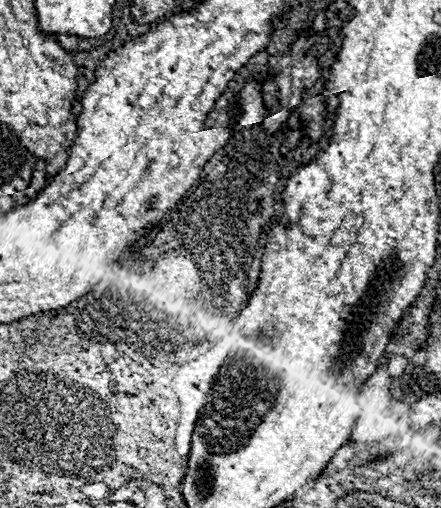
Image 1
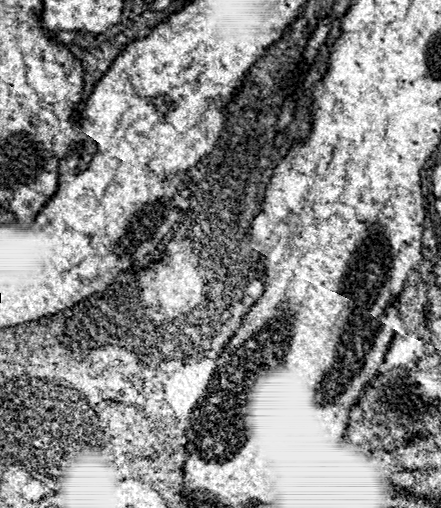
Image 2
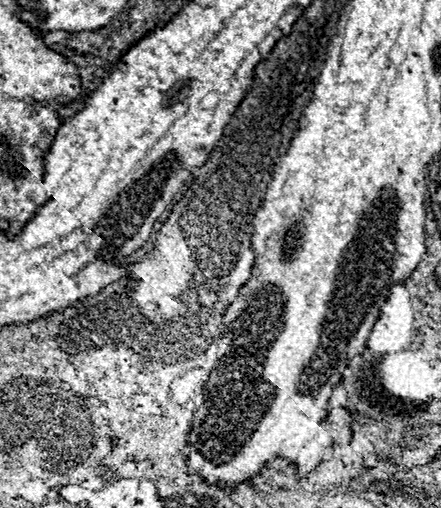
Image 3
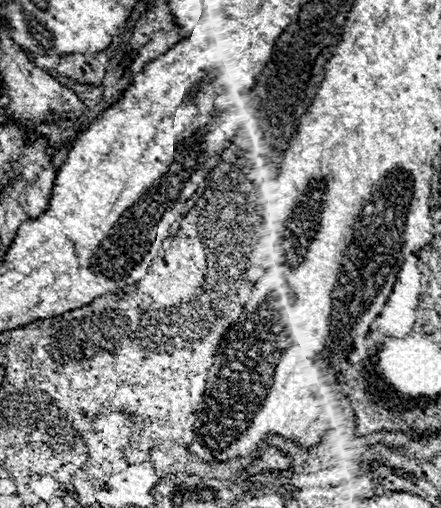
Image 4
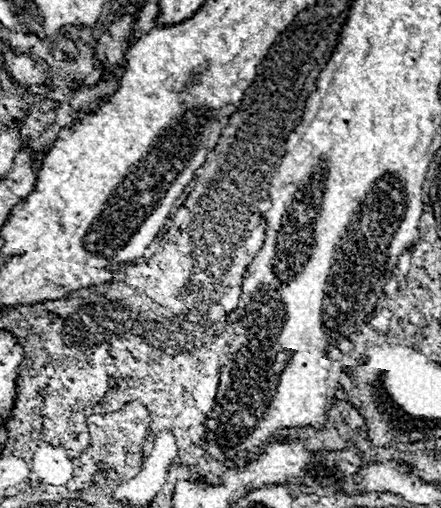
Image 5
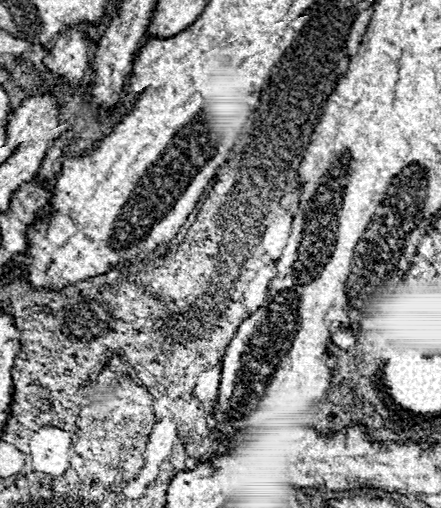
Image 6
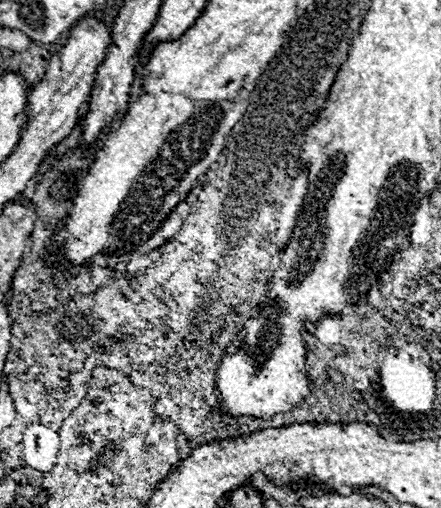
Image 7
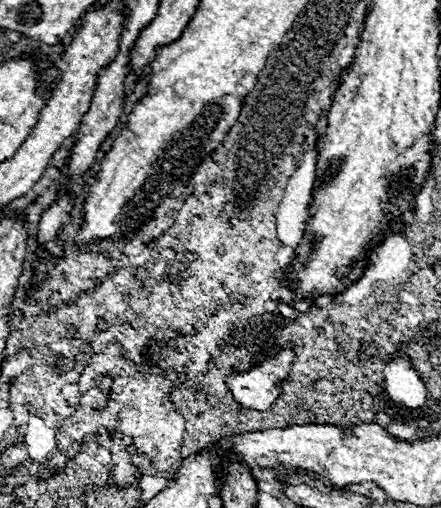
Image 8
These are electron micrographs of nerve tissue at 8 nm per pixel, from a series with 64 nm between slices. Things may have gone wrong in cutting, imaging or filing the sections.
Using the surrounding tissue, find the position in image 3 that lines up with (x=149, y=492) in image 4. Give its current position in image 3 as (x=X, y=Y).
(x=152, y=501)

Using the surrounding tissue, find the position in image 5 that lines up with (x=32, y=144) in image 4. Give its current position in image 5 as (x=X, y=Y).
(x=21, y=124)

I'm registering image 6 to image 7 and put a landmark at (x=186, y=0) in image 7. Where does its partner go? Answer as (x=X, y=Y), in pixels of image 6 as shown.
(x=177, y=3)

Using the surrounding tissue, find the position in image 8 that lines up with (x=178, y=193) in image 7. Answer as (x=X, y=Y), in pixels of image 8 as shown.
(x=178, y=193)

